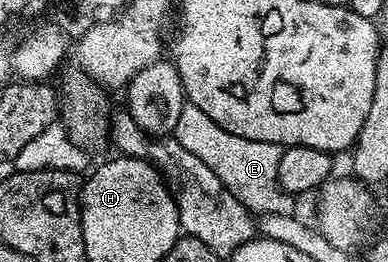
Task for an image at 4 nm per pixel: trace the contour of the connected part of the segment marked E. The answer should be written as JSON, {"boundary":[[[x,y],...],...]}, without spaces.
{"boundary":[[[186,103],[180,114],[178,125],[174,128],[174,137],[185,149],[190,149],[194,157],[199,157],[242,201],[242,205],[257,216],[278,213],[279,215],[293,214],[297,209],[291,194],[280,187],[278,167],[282,148],[276,143],[266,141],[250,141],[246,137],[238,137],[234,133],[226,133],[222,125],[218,125],[203,113],[202,109]]]}

